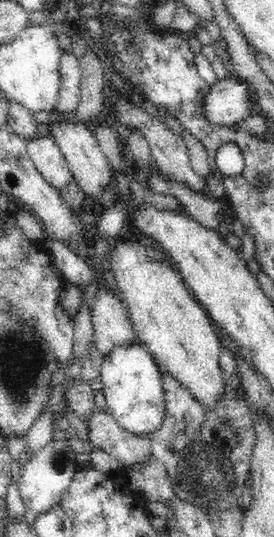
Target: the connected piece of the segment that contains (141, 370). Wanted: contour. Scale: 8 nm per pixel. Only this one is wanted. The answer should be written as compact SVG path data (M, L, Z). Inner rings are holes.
M135 343L115 348L102 362L99 377L106 397L106 410L123 429L133 435L151 437L163 425L166 418L164 374L147 346Z

